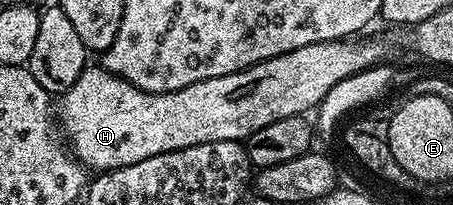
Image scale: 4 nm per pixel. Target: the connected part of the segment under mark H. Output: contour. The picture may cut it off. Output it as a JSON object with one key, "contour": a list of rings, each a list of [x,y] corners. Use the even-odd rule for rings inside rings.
{"contour":[[[362,35],[357,39],[308,43],[308,47],[296,47],[296,51],[264,59],[244,71],[220,75],[216,79],[204,79],[180,91],[167,93],[140,91],[132,83],[112,75],[107,69],[88,67],[80,75],[80,79],[76,79],[74,86],[61,94],[62,106],[57,106],[56,117],[70,152],[90,171],[128,167],[132,163],[140,163],[140,159],[164,155],[168,151],[180,151],[184,147],[196,147],[200,143],[245,142],[247,137],[260,131],[260,127],[268,127],[268,123],[276,123],[289,117],[302,117],[309,109],[317,110],[336,83],[348,79],[354,73],[383,64],[387,60],[385,43],[374,37],[368,40],[365,37]]]}

